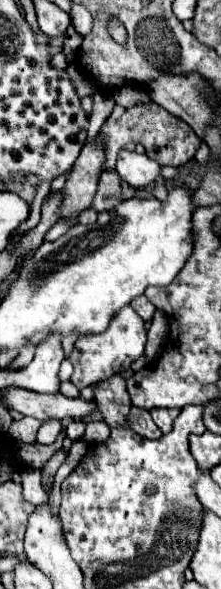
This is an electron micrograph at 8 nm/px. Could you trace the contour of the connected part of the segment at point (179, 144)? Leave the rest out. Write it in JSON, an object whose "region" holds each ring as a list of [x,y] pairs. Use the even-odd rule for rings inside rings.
{"region":[[[140,103],[140,105],[134,105],[130,109],[116,105],[112,115],[102,125],[100,133],[102,133],[102,139],[106,143],[104,169],[114,169],[116,155],[126,143],[141,144],[148,157],[162,163],[162,165],[174,165],[174,167],[188,163],[202,143],[202,139],[182,119],[170,115],[166,109],[162,109],[156,103]]]}

